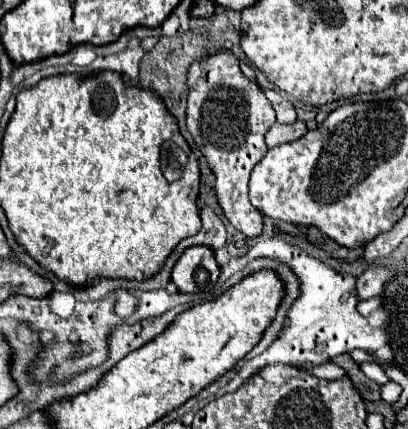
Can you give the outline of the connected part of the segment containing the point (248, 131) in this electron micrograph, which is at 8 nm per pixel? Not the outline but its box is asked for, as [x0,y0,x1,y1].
[187,52,275,238]

